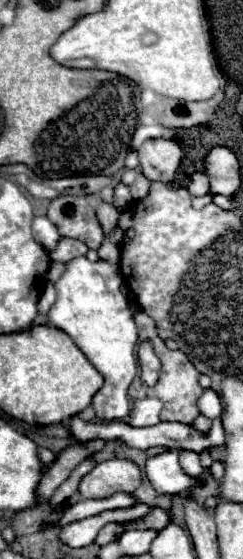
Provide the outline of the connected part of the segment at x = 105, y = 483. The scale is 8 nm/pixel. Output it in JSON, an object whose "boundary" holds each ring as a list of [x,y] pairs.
{"boundary":[[[109,459],[97,463],[91,473],[87,473],[81,483],[79,491],[85,499],[105,499],[113,493],[127,491],[133,493],[141,485],[141,471],[129,459]]]}

